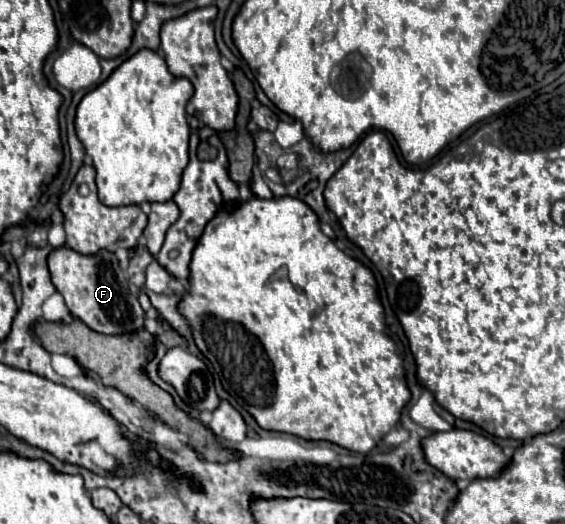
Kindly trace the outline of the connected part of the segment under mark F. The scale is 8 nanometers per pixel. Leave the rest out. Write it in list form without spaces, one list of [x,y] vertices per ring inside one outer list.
[[[62,246],[50,254],[48,270],[72,316],[80,318],[92,330],[102,334],[124,334],[140,330],[144,326],[144,312],[138,304],[138,298],[128,288],[128,280],[114,252],[98,250],[96,254],[84,256]]]

